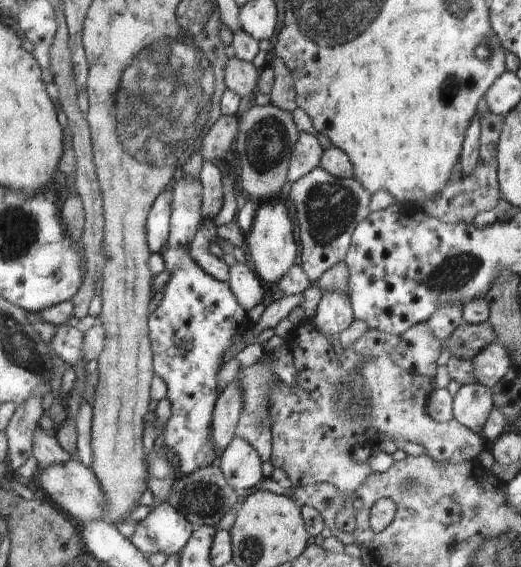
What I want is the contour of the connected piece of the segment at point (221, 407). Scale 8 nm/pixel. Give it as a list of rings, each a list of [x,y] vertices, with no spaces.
[[[236,379],[229,383],[217,400],[213,413],[213,445],[221,452],[231,443],[243,409],[243,391]]]

